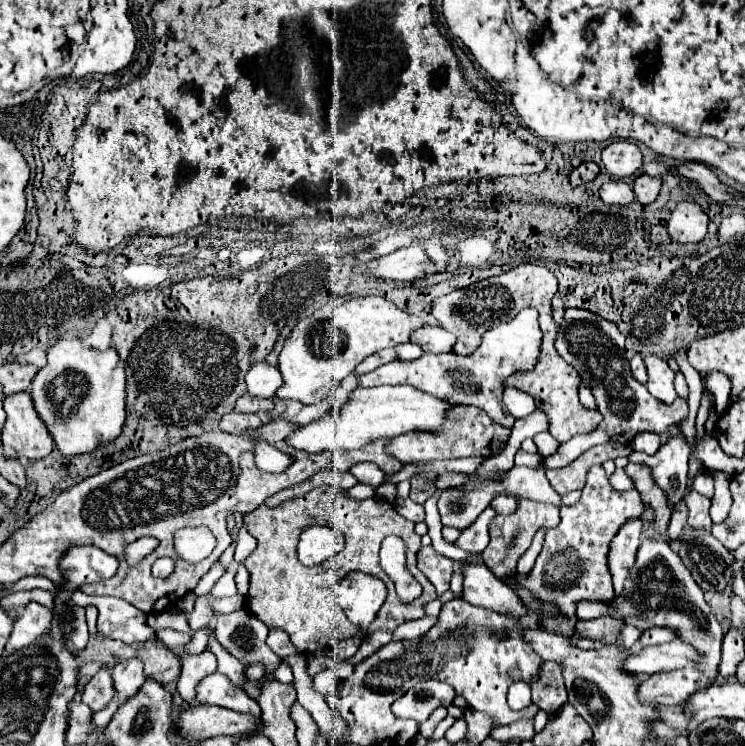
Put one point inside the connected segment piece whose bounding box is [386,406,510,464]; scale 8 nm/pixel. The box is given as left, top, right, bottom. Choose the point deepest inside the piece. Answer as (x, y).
(477, 434)

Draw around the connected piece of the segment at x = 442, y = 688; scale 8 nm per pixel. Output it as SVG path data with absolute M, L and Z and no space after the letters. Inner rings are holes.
M424 680L420 682L420 690L408 690L392 704L392 712L398 718L412 718L418 724L428 720L434 708L452 704L456 692L452 686L440 680Z

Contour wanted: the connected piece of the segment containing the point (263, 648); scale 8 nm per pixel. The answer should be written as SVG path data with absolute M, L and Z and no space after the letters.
M248 608L216 618L216 640L242 662L264 662L266 676L272 676L272 670L278 666L278 656L268 648L266 636L268 628Z

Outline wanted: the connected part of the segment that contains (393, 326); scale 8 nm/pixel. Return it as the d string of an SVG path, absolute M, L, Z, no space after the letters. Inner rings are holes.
M362 296L344 304L326 304L312 316L300 320L286 338L278 356L278 370L282 372L284 384L276 390L276 396L316 404L336 390L364 358L382 348L408 342L410 332L420 326L424 326L422 318L398 308L382 296Z

